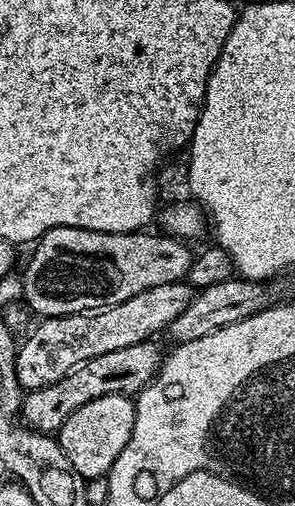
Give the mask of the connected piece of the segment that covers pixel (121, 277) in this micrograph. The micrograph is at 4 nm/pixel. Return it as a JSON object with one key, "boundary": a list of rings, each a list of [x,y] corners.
{"boundary":[[[73,226],[50,228],[35,243],[36,251],[24,270],[27,309],[44,318],[91,314],[122,304],[148,288],[158,288],[158,284],[185,281],[194,259],[193,247],[163,232],[148,233],[111,234]]]}

